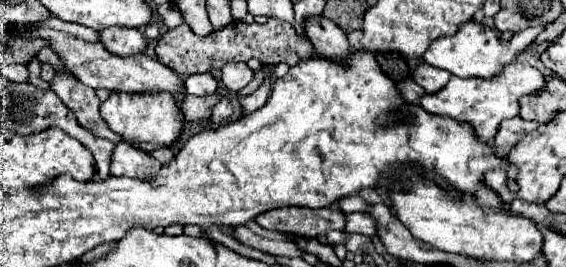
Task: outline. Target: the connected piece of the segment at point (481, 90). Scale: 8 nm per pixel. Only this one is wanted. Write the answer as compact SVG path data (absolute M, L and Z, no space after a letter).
M512 62L512 64L506 64L502 74L496 74L490 80L452 76L450 82L440 92L426 94L420 106L428 110L430 114L454 118L458 122L472 122L478 138L486 144L492 144L500 122L520 114L520 98L538 94L544 88L546 88L546 78L538 68L530 64L522 64L522 62Z

